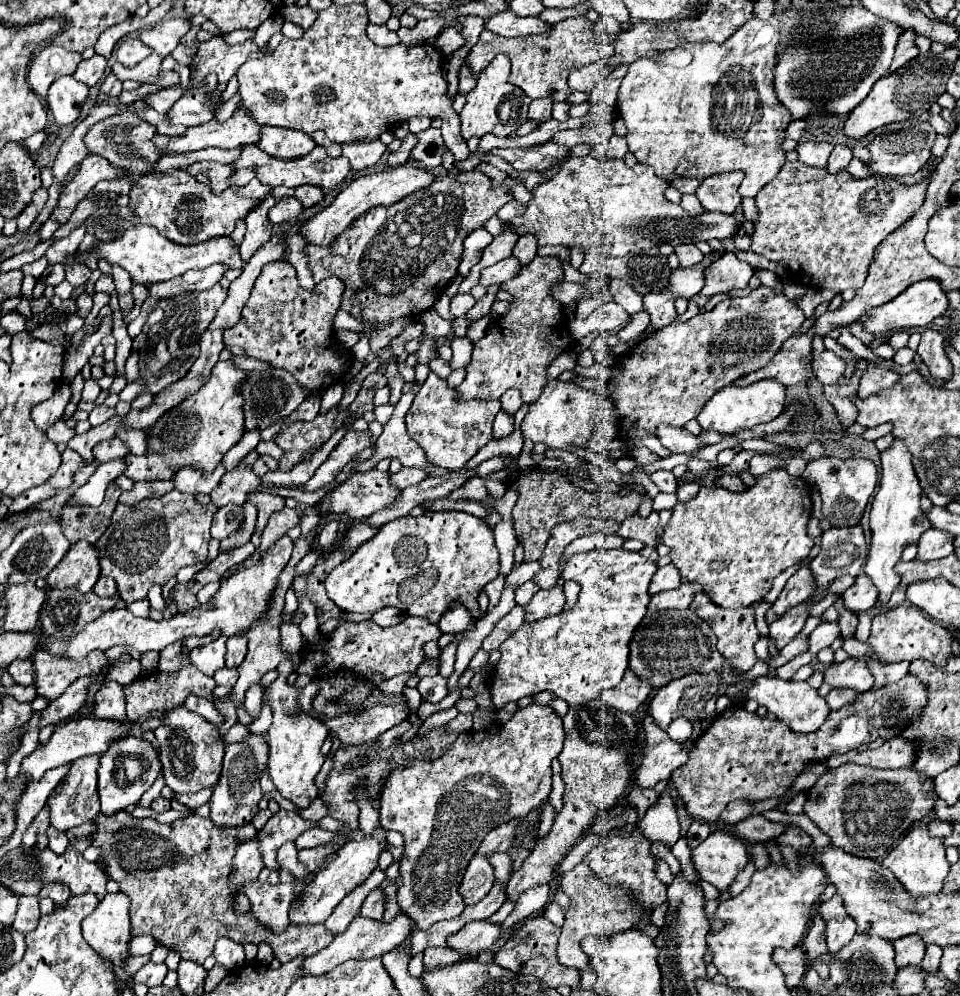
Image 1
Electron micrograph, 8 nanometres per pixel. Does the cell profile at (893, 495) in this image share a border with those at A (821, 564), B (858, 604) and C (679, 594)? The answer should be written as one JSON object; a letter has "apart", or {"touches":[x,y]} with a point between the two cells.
{"A":{"touches":[865,560]},"B":{"touches":[872,584]},"C":"apart"}

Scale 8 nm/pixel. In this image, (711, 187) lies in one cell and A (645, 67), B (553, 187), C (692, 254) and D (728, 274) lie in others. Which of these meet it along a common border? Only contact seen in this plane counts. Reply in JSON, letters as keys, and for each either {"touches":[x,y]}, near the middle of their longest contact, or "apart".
{"A":{"touches":[727,172]},"B":{"touches":[719,212]},"C":"apart","D":"apart"}

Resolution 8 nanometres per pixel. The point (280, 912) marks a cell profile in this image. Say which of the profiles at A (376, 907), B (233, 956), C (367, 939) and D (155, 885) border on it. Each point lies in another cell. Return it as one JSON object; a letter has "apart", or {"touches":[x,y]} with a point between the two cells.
{"A":"apart","B":"apart","C":"apart","D":{"touches":[267,927]}}

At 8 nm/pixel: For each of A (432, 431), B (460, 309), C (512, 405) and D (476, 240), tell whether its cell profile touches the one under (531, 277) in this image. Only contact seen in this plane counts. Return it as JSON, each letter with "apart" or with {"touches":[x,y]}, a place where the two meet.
{"A":{"touches":[473,399]},"B":"apart","C":{"touches":[516,390]},"D":"apart"}

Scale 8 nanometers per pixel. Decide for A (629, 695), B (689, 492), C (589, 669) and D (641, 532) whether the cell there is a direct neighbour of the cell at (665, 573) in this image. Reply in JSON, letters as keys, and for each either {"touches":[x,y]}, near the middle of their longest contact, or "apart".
{"A":"apart","B":"apart","C":{"touches":[650,582]},"D":"apart"}

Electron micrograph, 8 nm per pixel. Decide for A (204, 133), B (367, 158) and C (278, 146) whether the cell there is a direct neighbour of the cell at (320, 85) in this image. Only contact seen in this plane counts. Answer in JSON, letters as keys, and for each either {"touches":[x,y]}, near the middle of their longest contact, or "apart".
{"A":{"touches":[251,115]},"B":{"touches":[360,140]},"C":{"touches":[288,128]}}

